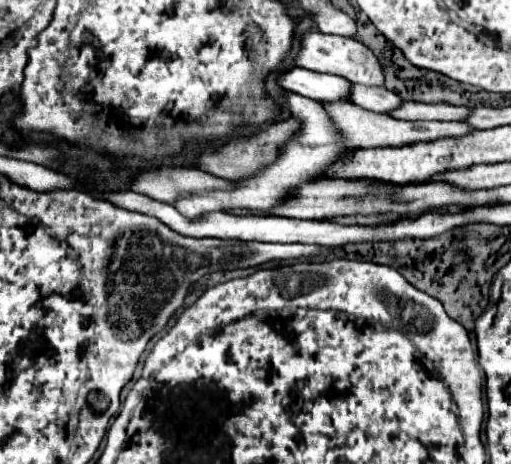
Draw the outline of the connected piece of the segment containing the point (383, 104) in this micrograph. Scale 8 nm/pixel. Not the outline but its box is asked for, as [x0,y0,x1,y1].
[348,84,400,112]

